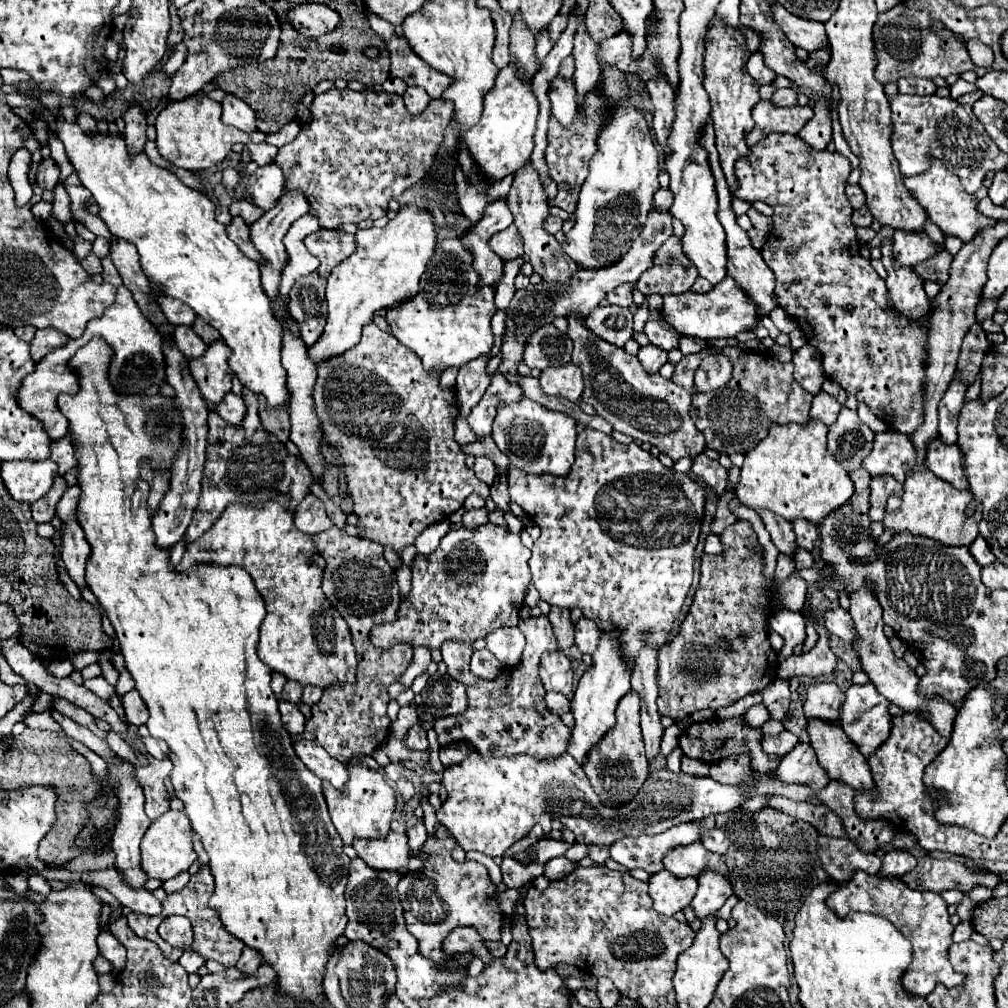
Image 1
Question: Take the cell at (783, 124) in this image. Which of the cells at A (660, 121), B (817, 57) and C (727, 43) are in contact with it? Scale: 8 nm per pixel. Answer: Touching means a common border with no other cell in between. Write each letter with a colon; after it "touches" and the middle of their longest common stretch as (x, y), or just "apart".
A: apart
B: apart
C: touches (753, 126)

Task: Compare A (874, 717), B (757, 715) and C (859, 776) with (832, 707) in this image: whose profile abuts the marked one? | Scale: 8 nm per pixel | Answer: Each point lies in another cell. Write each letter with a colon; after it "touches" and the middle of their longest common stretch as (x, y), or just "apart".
A: touches (840, 707)
B: apart
C: touches (822, 719)

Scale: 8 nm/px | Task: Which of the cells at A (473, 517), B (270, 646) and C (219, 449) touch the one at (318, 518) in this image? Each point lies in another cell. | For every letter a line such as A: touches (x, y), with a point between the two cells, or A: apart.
A: apart
B: touches (297, 527)
C: touches (301, 502)

